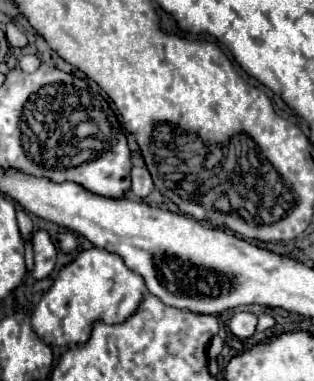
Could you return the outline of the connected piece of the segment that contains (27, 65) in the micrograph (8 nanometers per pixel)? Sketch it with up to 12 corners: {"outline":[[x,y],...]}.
{"outline":[[24,55],[18,61],[22,71],[32,73],[40,67],[36,55]]}

